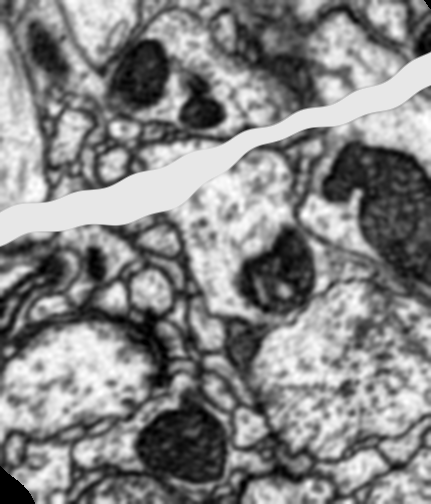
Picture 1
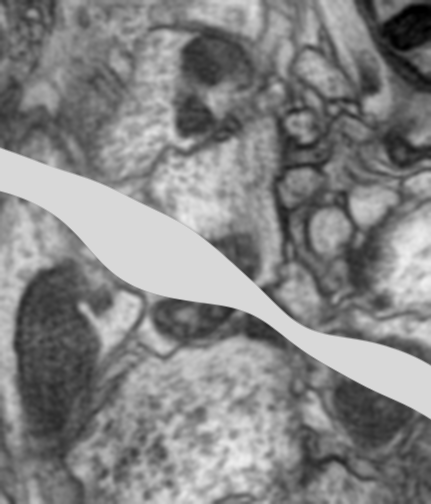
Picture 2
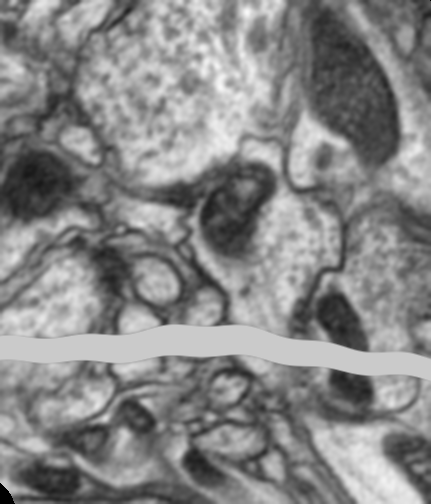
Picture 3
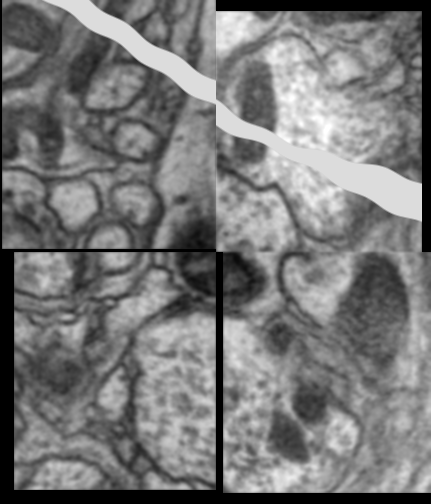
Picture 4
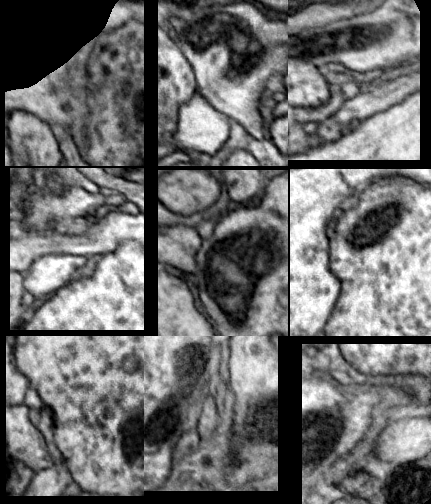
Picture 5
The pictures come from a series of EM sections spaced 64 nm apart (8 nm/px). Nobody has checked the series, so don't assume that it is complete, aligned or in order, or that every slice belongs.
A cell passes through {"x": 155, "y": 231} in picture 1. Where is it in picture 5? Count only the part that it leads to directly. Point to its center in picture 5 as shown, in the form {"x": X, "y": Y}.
{"x": 241, "y": 177}

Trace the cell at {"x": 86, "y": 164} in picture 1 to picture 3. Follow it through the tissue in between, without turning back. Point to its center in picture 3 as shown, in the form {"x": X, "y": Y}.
{"x": 237, "y": 413}

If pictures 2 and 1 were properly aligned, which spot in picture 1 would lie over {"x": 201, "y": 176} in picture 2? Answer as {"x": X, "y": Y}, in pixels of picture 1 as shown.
{"x": 240, "y": 183}

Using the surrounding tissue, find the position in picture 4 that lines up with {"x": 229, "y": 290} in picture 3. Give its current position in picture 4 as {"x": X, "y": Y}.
{"x": 169, "y": 210}

